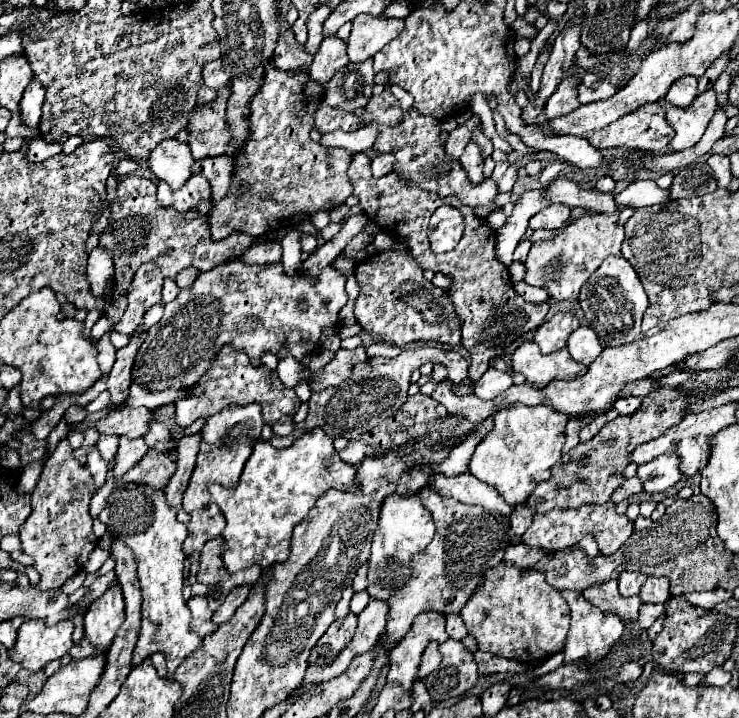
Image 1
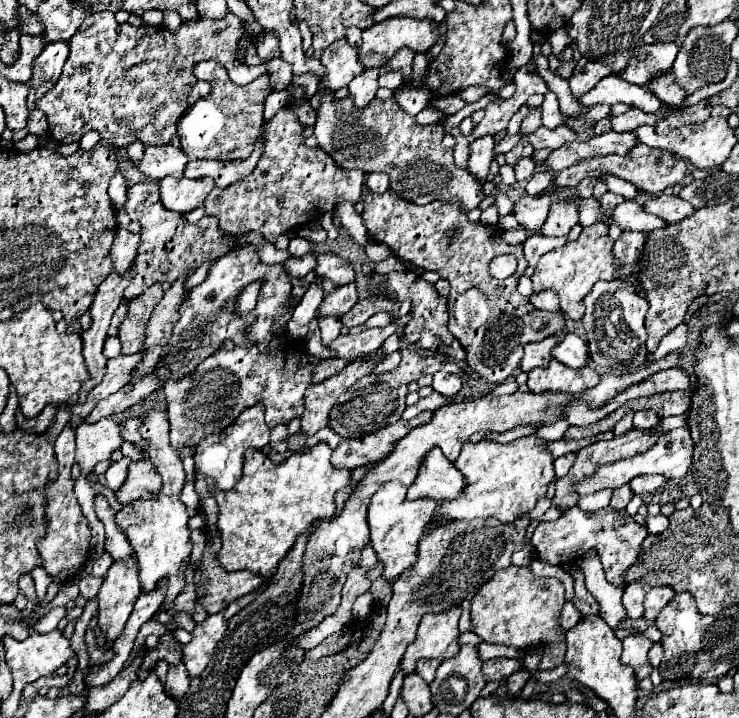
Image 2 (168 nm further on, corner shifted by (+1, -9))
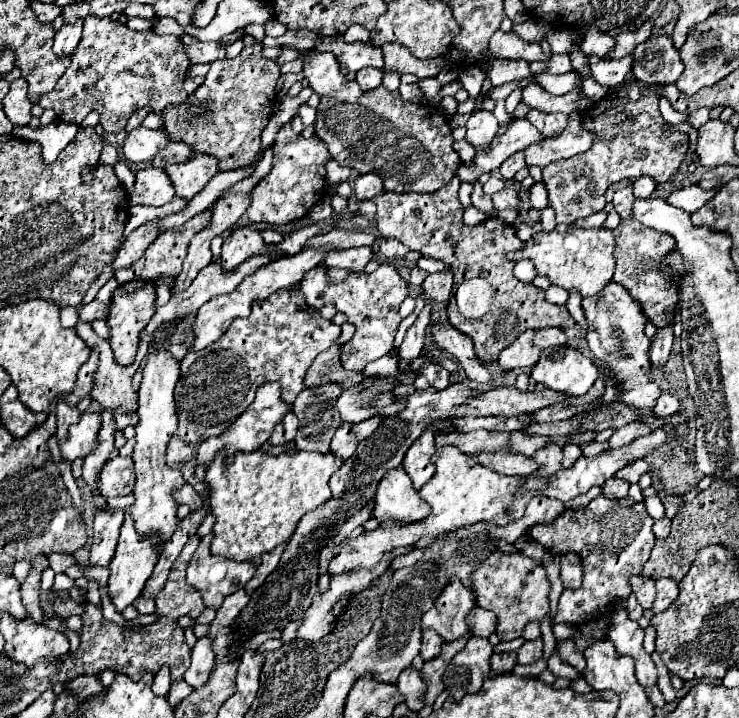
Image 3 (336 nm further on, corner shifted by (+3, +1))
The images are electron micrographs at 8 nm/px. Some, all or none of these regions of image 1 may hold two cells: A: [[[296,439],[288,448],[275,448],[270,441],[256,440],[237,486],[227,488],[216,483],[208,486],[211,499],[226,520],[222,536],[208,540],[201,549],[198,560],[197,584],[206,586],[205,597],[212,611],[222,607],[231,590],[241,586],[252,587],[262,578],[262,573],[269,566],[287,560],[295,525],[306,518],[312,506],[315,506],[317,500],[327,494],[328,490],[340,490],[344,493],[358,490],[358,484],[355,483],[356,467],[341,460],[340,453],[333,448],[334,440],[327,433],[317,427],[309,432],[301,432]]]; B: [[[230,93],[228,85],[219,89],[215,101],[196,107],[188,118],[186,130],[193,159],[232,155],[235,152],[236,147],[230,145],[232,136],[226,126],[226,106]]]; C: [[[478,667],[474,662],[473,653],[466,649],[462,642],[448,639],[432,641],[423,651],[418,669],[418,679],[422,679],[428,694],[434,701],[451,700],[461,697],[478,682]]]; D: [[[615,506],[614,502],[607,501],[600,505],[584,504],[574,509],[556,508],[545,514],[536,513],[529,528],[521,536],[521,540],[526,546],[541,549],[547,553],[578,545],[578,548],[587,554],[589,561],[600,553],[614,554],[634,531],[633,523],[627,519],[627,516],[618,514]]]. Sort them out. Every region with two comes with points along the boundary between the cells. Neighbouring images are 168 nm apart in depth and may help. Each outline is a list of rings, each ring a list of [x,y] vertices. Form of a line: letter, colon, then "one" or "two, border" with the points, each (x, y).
A: two, border (222, 534), (225, 542), (222, 562), (229, 571), (239, 571), (255, 563), (264, 570)
B: one
C: two, border (440, 642), (438, 645), (441, 657), (440, 662), (422, 679)
D: two, border (578, 544), (588, 532), (591, 532), (594, 535), (600, 552)

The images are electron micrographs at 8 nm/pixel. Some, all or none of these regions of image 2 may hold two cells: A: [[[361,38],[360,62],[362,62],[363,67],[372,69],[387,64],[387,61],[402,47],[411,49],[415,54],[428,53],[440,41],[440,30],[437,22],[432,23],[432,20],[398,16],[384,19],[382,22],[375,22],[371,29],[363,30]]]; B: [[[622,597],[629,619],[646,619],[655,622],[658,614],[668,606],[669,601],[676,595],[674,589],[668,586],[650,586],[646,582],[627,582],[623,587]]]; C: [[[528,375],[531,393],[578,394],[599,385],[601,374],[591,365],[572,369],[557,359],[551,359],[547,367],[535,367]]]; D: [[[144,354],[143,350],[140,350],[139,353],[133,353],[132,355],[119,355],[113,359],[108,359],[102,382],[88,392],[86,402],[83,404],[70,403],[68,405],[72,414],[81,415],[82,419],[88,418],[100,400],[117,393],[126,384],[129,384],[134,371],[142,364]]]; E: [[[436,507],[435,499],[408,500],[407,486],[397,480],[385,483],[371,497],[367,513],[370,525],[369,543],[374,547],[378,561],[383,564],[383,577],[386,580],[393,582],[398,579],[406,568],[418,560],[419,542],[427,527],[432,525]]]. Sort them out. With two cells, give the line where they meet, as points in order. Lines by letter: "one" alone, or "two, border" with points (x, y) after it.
A: one
B: two, border (651, 586), (644, 598), (643, 617)
C: one
D: one
E: one

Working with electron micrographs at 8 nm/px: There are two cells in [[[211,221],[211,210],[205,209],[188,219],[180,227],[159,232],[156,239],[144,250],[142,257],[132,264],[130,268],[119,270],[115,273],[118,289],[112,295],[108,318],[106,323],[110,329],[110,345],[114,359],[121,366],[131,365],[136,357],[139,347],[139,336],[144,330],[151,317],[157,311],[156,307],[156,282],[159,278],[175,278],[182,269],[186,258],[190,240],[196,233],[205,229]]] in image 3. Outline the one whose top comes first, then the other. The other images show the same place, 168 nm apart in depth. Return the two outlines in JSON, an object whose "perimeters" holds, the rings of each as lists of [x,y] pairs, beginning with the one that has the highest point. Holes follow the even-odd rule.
{"perimeters":[[[[205,209],[205,211],[196,214],[195,217],[188,219],[183,225],[180,225],[180,227],[175,227],[166,232],[159,232],[156,239],[144,250],[140,259],[134,262],[130,268],[119,270],[119,272],[115,273],[116,281],[118,281],[119,285],[134,281],[151,281],[156,283],[159,278],[177,277],[177,275],[180,274],[182,264],[186,258],[190,240],[193,239],[196,233],[200,233],[202,229],[205,229],[206,226],[210,224],[210,221],[211,210]]],[[[134,281],[119,285],[112,295],[106,323],[110,329],[110,345],[114,359],[121,366],[131,365],[139,347],[139,336],[151,317],[157,311],[156,283],[151,281]]]]}

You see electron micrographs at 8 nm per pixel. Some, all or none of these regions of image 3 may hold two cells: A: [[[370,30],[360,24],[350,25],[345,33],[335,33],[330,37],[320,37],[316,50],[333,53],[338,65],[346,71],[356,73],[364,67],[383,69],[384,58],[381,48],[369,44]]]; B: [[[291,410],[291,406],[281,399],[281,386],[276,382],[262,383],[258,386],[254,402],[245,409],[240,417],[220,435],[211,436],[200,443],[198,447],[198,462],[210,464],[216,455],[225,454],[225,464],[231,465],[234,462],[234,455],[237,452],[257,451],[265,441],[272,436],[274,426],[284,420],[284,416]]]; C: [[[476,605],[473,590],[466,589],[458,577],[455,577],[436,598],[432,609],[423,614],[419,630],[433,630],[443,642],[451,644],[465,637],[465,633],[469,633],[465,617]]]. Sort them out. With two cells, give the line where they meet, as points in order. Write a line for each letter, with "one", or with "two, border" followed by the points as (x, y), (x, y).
A: two, border (343, 34), (342, 36), (348, 42), (360, 40), (368, 43)
B: one
C: one

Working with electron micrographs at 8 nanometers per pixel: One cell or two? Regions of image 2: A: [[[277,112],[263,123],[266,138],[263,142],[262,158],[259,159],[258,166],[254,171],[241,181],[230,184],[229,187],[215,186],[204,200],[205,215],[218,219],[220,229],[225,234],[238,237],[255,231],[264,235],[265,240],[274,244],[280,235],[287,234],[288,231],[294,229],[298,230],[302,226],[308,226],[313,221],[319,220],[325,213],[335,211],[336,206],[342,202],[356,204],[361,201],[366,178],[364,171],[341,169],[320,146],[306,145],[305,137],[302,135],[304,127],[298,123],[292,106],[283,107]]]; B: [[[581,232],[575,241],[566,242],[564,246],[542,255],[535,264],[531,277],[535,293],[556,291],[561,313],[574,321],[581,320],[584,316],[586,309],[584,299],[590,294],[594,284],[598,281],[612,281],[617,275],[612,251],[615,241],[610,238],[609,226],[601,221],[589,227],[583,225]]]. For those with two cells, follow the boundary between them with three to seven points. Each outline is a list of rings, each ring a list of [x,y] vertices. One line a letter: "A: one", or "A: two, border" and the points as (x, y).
A: one
B: one

